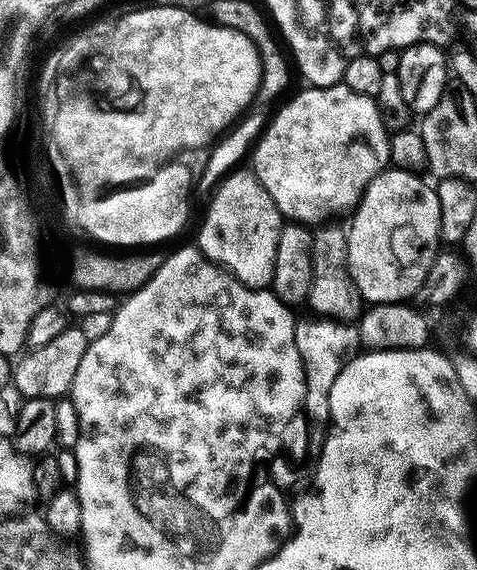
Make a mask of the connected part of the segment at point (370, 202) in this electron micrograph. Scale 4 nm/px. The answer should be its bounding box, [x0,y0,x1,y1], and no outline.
[346,167,442,305]

